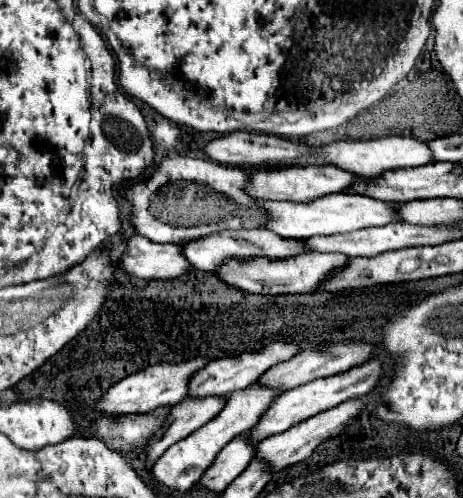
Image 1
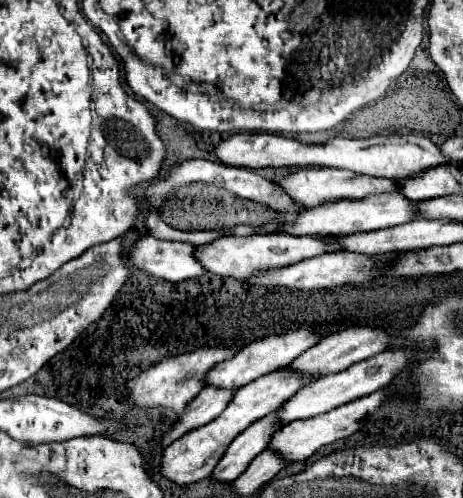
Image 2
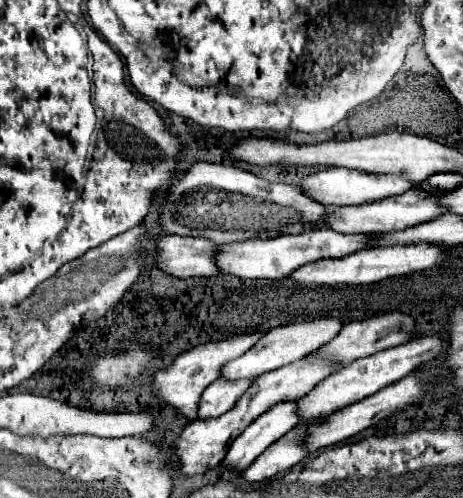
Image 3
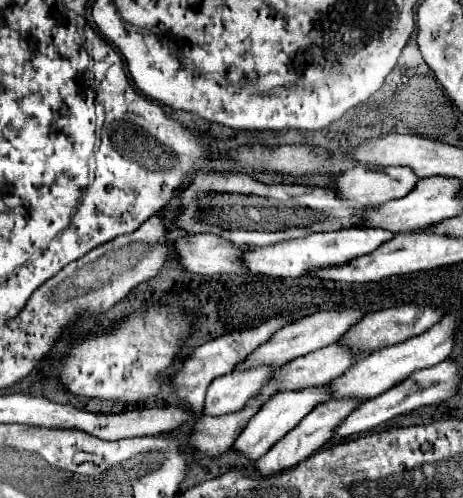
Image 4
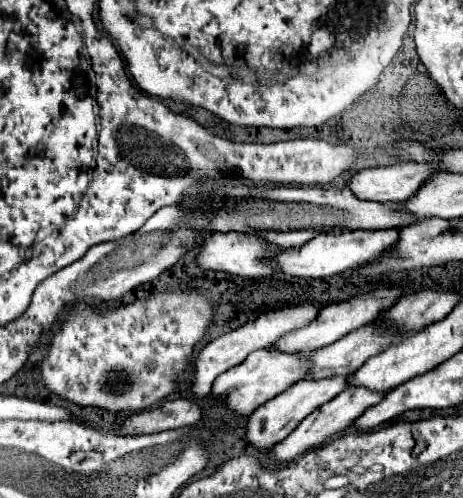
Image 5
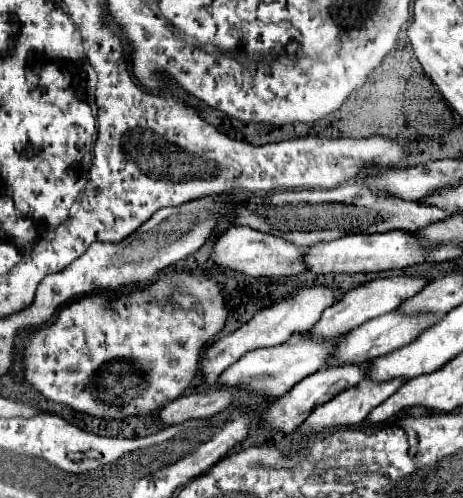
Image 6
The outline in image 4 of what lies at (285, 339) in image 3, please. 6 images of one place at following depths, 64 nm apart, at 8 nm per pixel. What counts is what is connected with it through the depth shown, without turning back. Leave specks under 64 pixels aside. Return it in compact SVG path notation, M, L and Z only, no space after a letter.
M356 308L356 310L318 310L314 312L312 316L306 316L302 320L296 320L288 326L282 328L282 332L276 332L276 336L272 336L272 340L268 340L266 344L262 344L260 348L256 348L256 352L250 354L250 358L240 364L238 368L250 368L250 366L256 366L256 364L286 364L298 356L304 356L308 352L314 352L314 350L320 350L332 342L338 342L344 332L348 332L354 324L358 324L362 318L366 316L364 310Z

